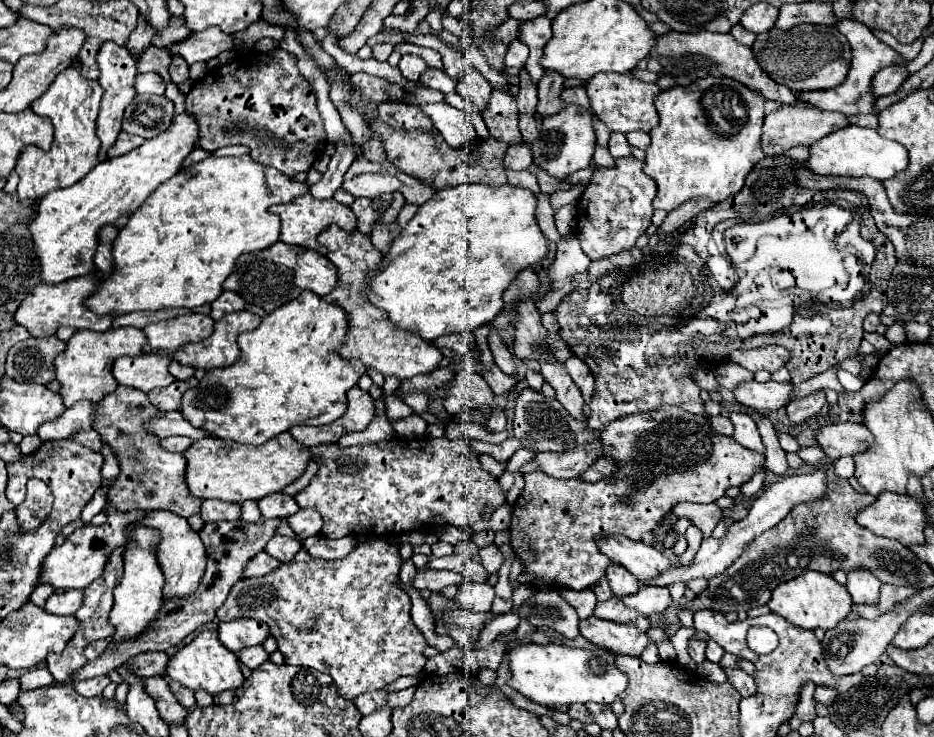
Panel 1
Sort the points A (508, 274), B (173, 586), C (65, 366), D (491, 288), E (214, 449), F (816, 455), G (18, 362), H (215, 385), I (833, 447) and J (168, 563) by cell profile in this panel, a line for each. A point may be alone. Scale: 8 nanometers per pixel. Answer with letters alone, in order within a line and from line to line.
A D
B J
C
E
F
G
H
I

